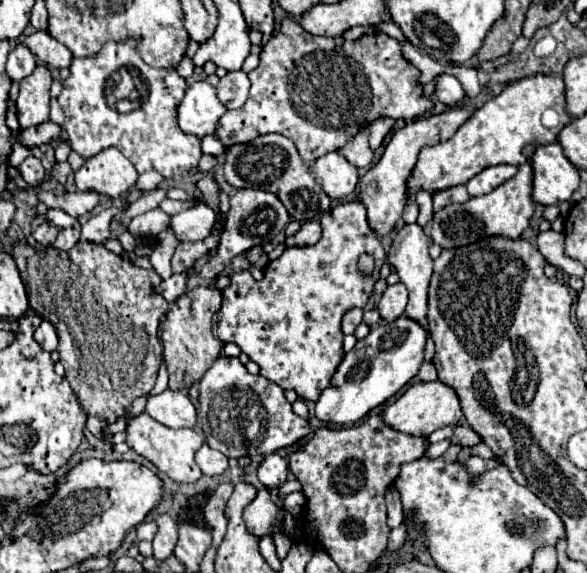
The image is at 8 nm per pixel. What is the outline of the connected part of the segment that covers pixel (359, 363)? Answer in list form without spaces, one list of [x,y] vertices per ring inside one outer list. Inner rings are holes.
[[[406,315],[398,317],[394,323],[374,327],[368,333],[368,337],[360,339],[356,347],[344,355],[334,375],[332,387],[328,387],[316,403],[316,417],[324,423],[360,421],[370,409],[382,405],[386,399],[396,395],[418,373],[420,365],[424,363],[426,339],[428,339],[428,331],[418,321]],[[382,335],[384,335],[384,341],[382,341]]]

